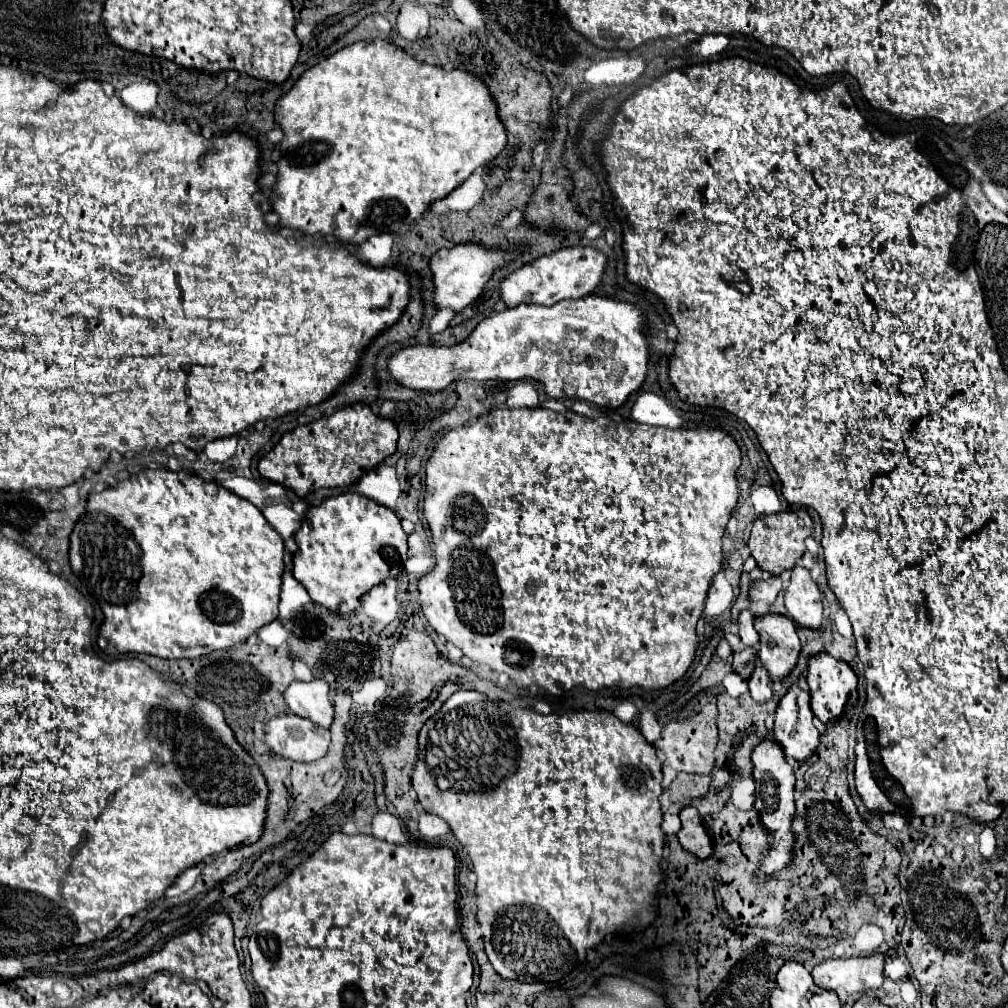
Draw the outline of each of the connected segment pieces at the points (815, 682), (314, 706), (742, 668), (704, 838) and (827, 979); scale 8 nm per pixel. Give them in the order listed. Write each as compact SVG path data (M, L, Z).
M826 652L812 656L812 660L808 664L806 680L808 680L808 686L810 686L812 712L822 724L840 718L842 712L846 710L846 706L854 706L856 700L858 700L858 690L856 690L858 678L856 678L856 674L852 672L852 668L846 662L836 660L832 656L828 656Z
M324 680L292 682L292 686L284 692L284 698L292 714L308 718L322 728L330 728L334 720L334 706L328 698L328 690L330 688Z
M744 648L740 652L734 652L734 660L732 660L734 672L738 672L744 680L748 680L752 670L756 668L756 660L758 660L758 650L756 648Z
M684 808L680 812L680 820L682 820L682 830L678 832L680 844L700 860L710 858L714 854L714 848L712 848L712 840L710 840L708 832L702 824L698 810L696 808Z
M884 954L858 958L830 958L812 970L814 982L824 990L844 990L848 996L876 990L884 982Z

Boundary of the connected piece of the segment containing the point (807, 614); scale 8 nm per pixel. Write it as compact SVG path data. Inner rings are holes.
M796 566L792 570L792 580L786 590L784 604L786 604L788 616L802 628L818 630L822 626L824 622L822 596L820 596L818 584L812 580L806 568Z

